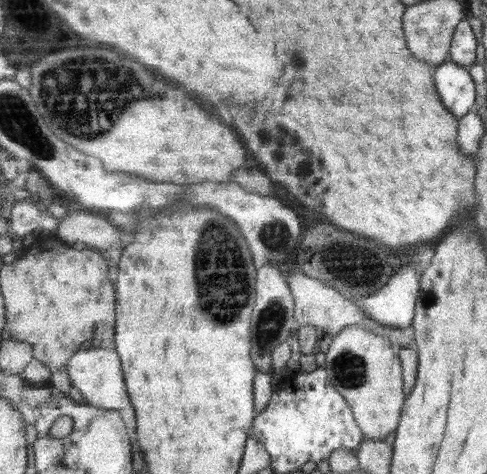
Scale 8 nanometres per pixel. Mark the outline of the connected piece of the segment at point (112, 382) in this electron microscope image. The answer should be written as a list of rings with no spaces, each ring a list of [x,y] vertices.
[[[100,346],[88,349],[80,348],[69,361],[67,371],[72,386],[80,391],[84,400],[91,406],[109,410],[123,410],[127,406],[132,406],[128,383],[122,369],[122,360],[116,349],[107,350]]]

